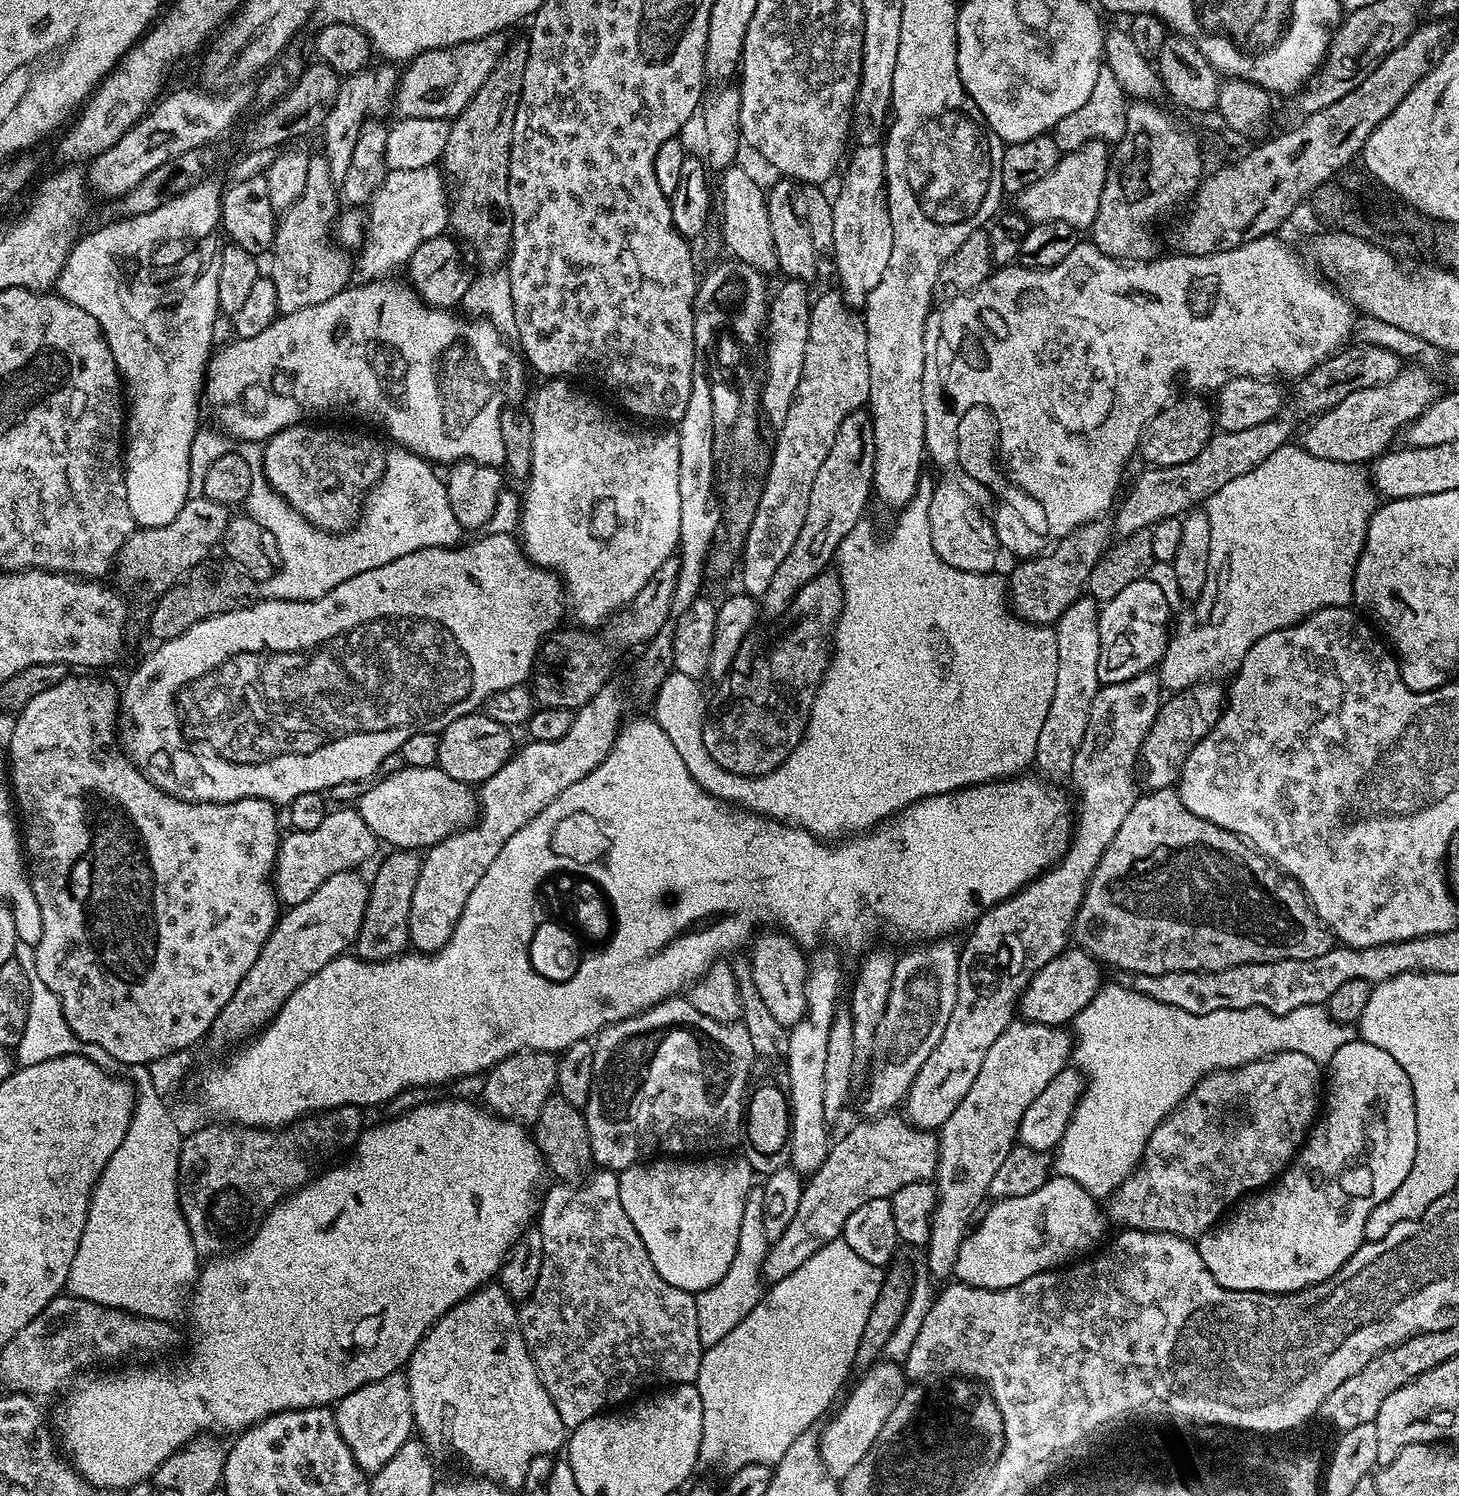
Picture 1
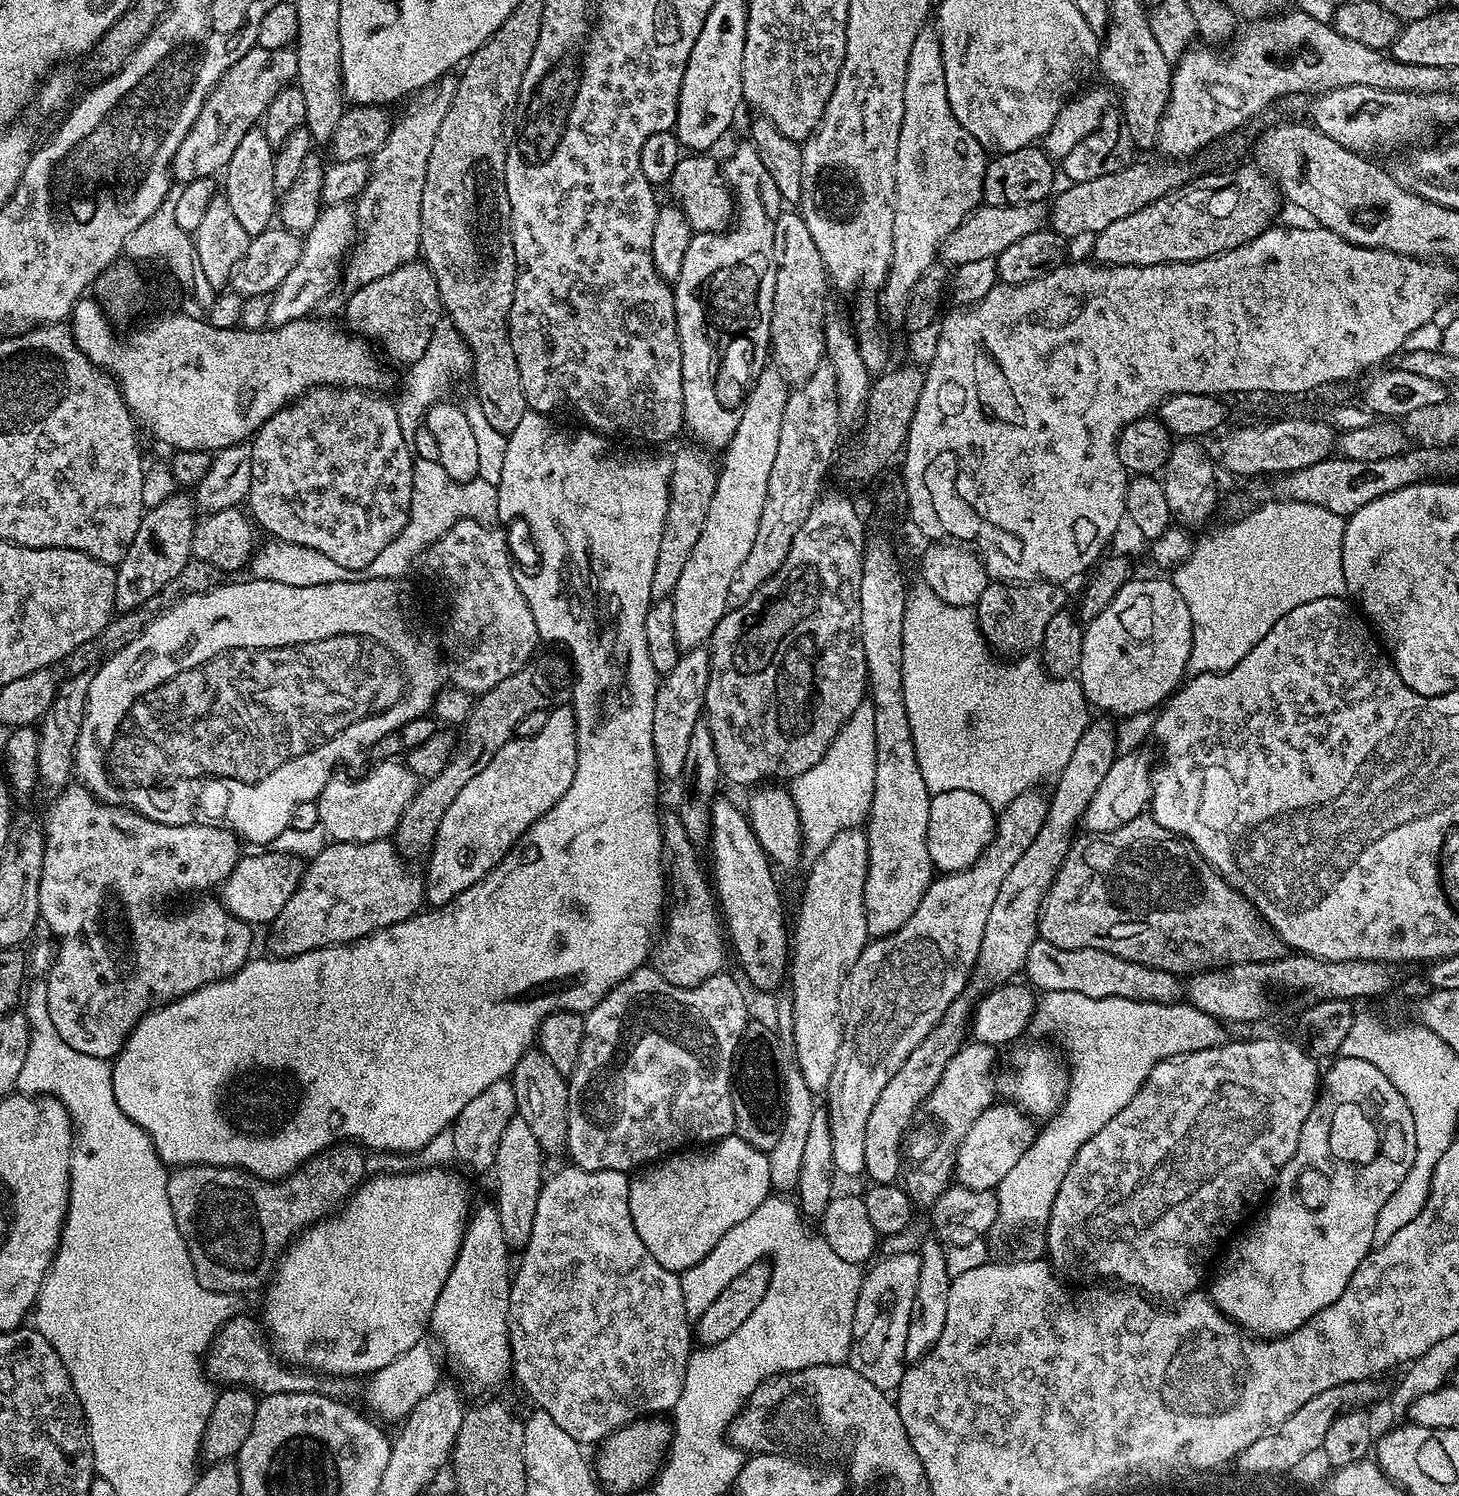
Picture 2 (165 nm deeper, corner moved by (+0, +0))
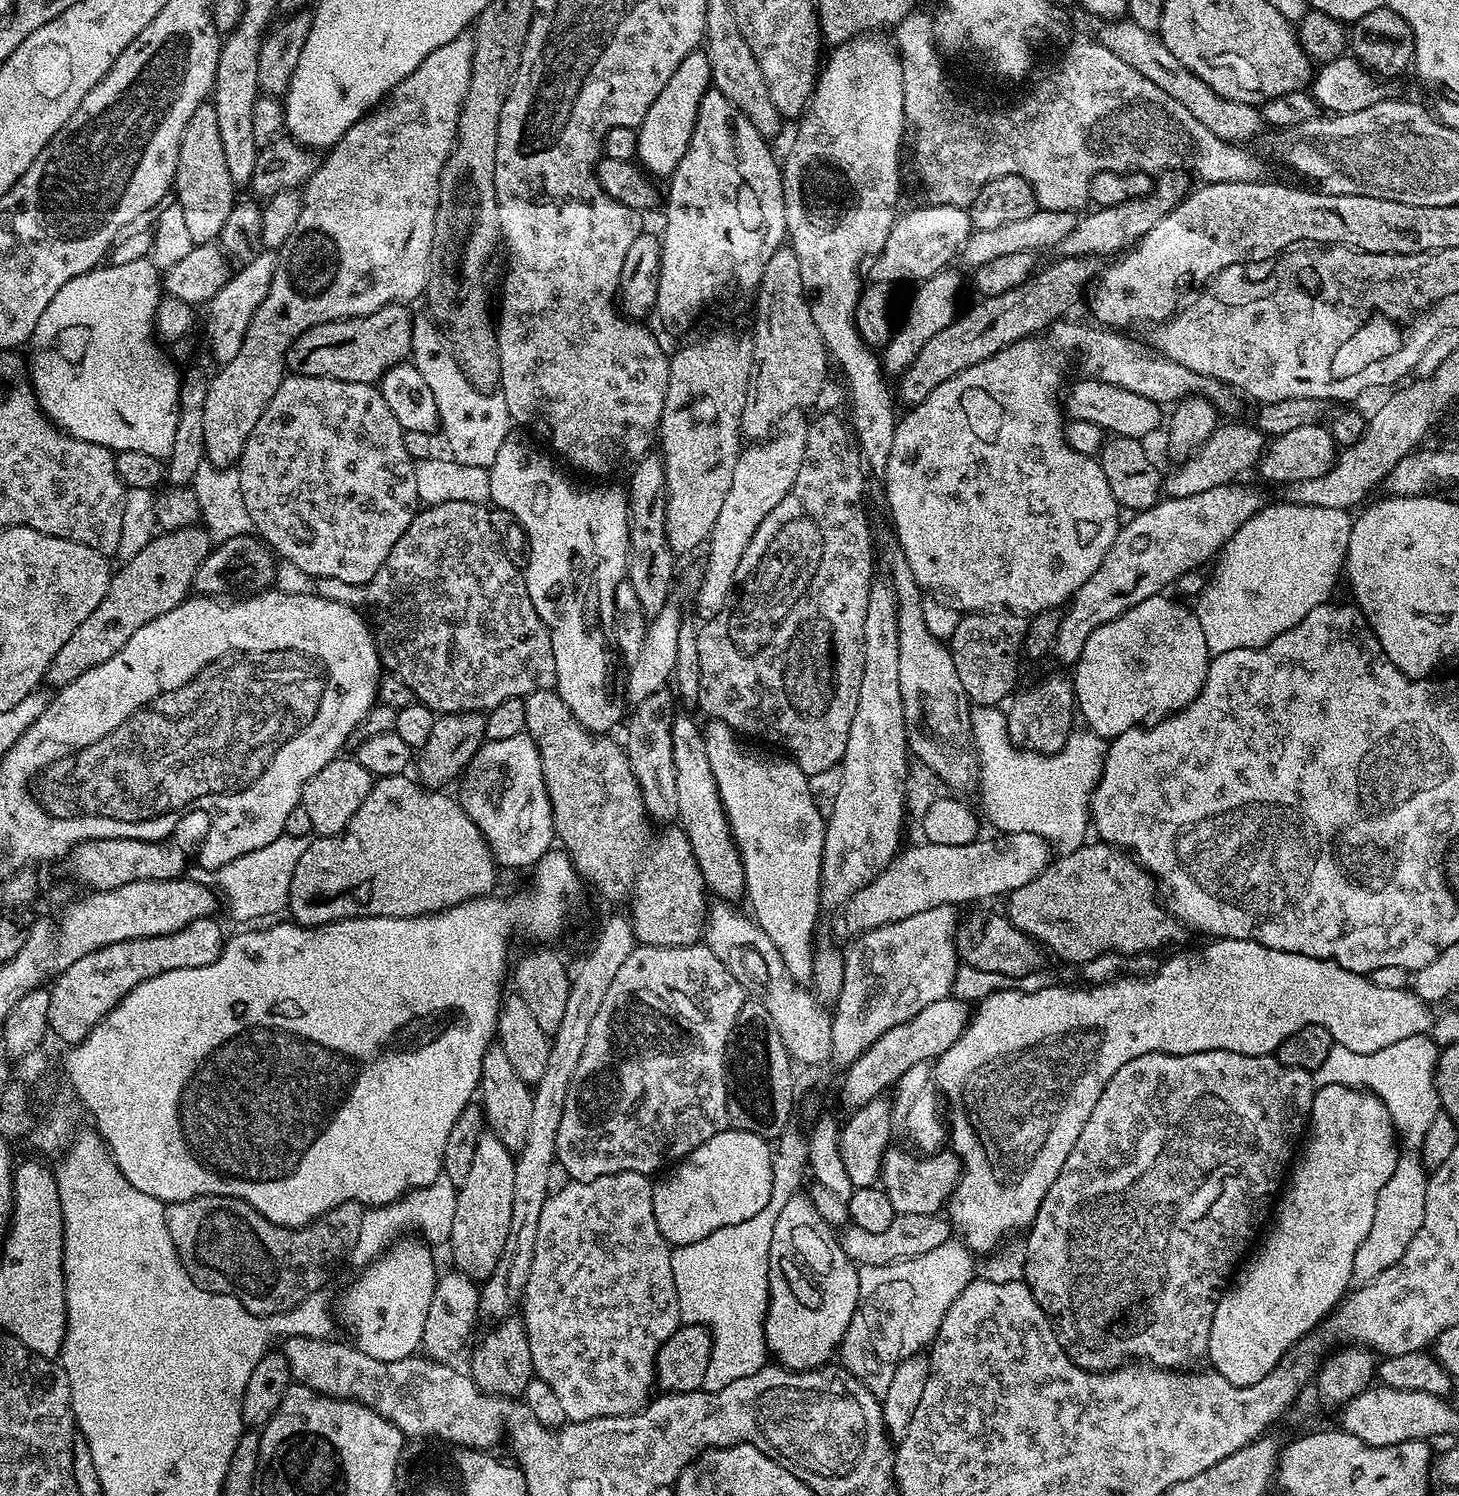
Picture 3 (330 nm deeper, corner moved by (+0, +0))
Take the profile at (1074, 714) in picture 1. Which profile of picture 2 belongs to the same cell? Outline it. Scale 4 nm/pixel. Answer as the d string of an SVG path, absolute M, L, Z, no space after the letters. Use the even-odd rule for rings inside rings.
M1029 790L1018 794L1018 798L1014 798L1009 804L1003 805L996 817L996 834L988 841L983 854L972 865L968 868L963 868L960 872L937 875L933 879L932 885L926 890L922 902L918 902L918 910L914 910L914 914L910 914L910 922L906 922L906 926L902 926L892 936L876 938L865 944L862 954L854 962L852 969L848 971L846 1003L842 1008L844 1014L842 1046L838 1046L838 1058L834 1066L834 1074L830 1078L826 1089L826 1097L828 1096L826 1110L831 1122L831 1137L834 1138L834 1162L836 1163L835 1171L837 1173L845 1172L848 1176L856 1176L864 1172L866 1122L870 1122L870 1112L874 1110L874 1102L878 1102L878 1094L882 1094L883 1088L890 1083L890 1078L894 1078L894 1074L898 1074L898 1069L901 1068L902 1062L906 1062L906 1058L910 1058L910 1054L914 1054L914 1046L918 1046L918 1042L922 1042L922 1038L926 1038L926 1034L930 1034L930 1030L934 1030L934 1026L940 1021L942 1014L946 1014L950 1002L954 1002L965 991L964 983L967 982L968 976L970 980L970 973L976 965L978 950L982 946L982 934L986 930L986 918L990 918L990 906L994 906L994 898L998 898L998 890L1002 887L1002 878L1006 878L1006 874L1010 874L1010 869L1013 868L1014 862L1018 862L1018 858L1022 858L1022 854L1026 854L1026 849L1030 847L1030 842L1034 842L1034 838L1038 838L1038 830L1042 830L1042 822L1046 822L1048 817L1048 801L1049 797L1045 793L1043 796L1040 790Z

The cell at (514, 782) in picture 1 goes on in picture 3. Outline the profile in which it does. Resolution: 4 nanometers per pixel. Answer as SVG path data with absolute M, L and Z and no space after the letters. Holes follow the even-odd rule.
M521 734L514 738L489 740L481 744L474 754L472 763L459 777L460 796L458 803L461 810L474 822L480 831L484 843L488 845L497 865L508 868L531 869L541 857L550 851L554 844L552 827L552 804L548 800L548 791L542 778L540 755L532 737Z

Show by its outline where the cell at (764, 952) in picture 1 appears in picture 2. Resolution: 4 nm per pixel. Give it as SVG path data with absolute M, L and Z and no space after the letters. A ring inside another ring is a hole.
M720 799L712 802L710 837L711 875L718 908L726 921L731 951L732 948L736 951L740 968L752 983L749 985L758 991L775 993L790 972L790 928L784 925L784 900L772 877L770 857L758 842L747 815L741 809L739 812L730 801Z

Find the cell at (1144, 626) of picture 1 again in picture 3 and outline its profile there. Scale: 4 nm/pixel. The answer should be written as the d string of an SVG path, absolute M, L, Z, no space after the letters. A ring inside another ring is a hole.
M1161 594L1146 598L1146 602L1138 602L1138 606L1098 626L1098 630L1086 638L1086 646L1082 646L1082 654L1074 665L1076 708L1079 715L1080 712L1084 715L1088 723L1085 725L1098 736L1115 738L1131 728L1178 713L1200 693L1206 682L1210 653L1200 619L1191 607L1183 608L1166 597Z

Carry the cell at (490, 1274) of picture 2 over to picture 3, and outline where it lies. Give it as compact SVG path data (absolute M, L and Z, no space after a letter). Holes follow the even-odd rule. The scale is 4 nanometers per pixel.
M484 1134L479 1137L469 1172L455 1189L457 1192L454 1192L454 1203L447 1221L446 1245L452 1251L452 1260L456 1263L453 1265L465 1274L489 1274L502 1260L500 1254L508 1244L508 1228L511 1226L515 1166L515 1159L495 1136Z

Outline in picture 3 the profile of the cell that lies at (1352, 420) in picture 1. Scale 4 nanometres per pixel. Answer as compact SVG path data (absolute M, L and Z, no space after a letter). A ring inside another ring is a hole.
M1240 424L1219 425L1209 440L1200 449L1182 462L1174 474L1165 475L1162 482L1163 493L1167 497L1180 498L1233 483L1242 472L1252 469L1260 462L1266 446L1266 438L1255 427Z

